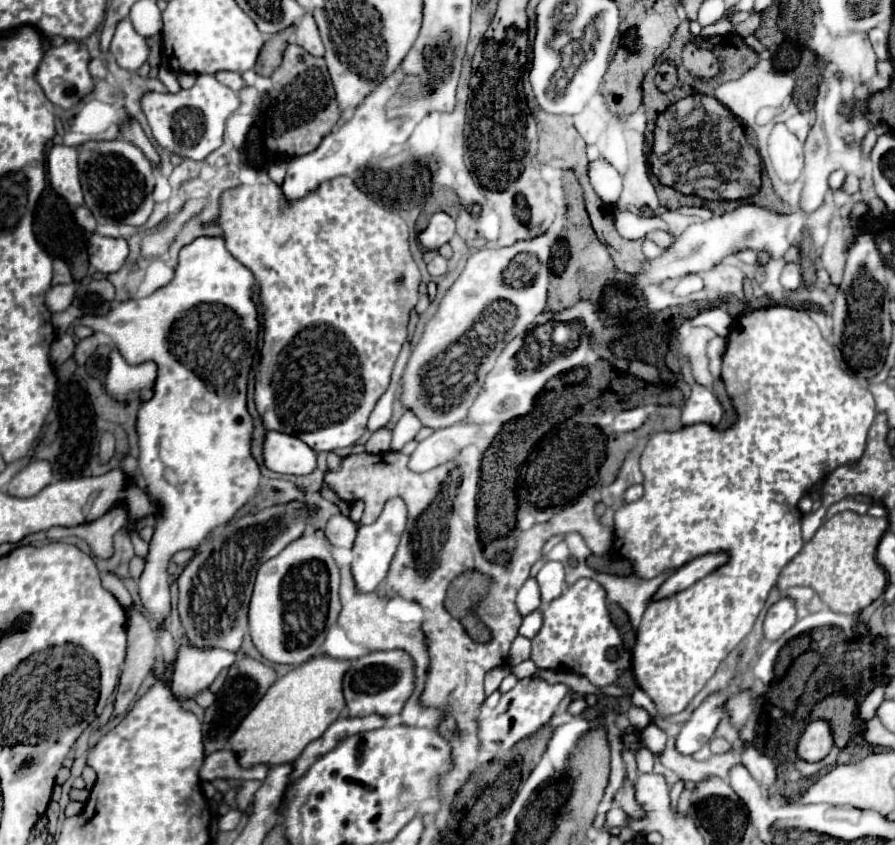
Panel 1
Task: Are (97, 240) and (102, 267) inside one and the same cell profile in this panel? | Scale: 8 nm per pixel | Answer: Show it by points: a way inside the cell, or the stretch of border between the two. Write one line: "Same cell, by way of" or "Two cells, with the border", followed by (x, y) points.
Same cell, by way of (105, 245)

